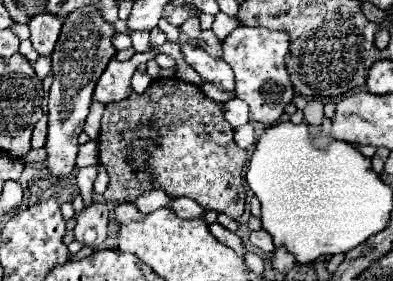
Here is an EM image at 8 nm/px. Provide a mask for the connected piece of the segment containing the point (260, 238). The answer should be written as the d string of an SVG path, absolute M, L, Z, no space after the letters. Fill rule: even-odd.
M258 230L258 232L252 232L250 234L250 242L260 248L262 252L272 252L274 250L274 244L272 244L272 236L264 230Z

